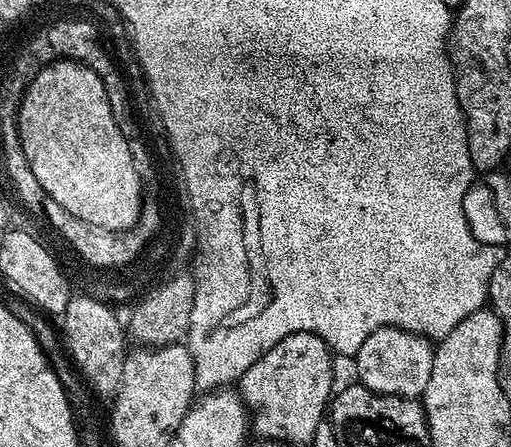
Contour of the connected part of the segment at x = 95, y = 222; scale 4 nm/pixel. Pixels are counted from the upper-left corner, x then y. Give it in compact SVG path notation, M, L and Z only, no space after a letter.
M70 59L57 60L40 69L35 78L27 85L22 100L19 102L18 130L20 142L23 144L24 157L27 158L33 174L35 174L37 181L40 182L40 186L49 199L55 200L64 206L65 210L83 219L84 222L90 223L91 226L101 228L104 231L119 233L134 226L142 208L141 178L138 177L136 164L132 162L131 151L128 150L128 142L113 118L107 91L104 90L104 83L101 82L92 69L86 65L82 65L78 61Z

